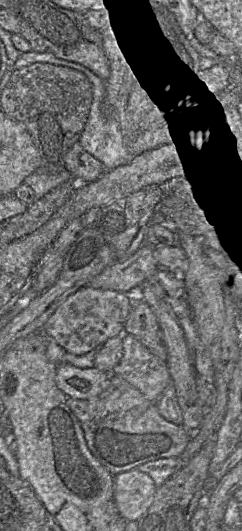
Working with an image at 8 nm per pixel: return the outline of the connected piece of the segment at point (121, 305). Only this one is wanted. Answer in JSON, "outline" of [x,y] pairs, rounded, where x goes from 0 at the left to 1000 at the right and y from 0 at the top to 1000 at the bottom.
{"outline":[[[355,537],[289,554],[227,582],[190,605],[178,627],[285,665],[343,669],[426,650],[446,638],[508,629],[545,578],[525,550]]]}

